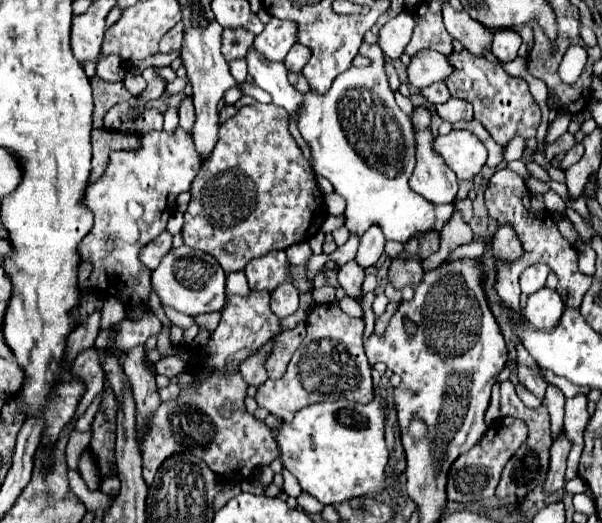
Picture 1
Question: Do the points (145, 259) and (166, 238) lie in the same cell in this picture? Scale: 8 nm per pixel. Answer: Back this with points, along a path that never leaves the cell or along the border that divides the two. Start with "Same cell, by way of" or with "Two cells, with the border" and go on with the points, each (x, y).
Same cell, by way of (158, 251)

